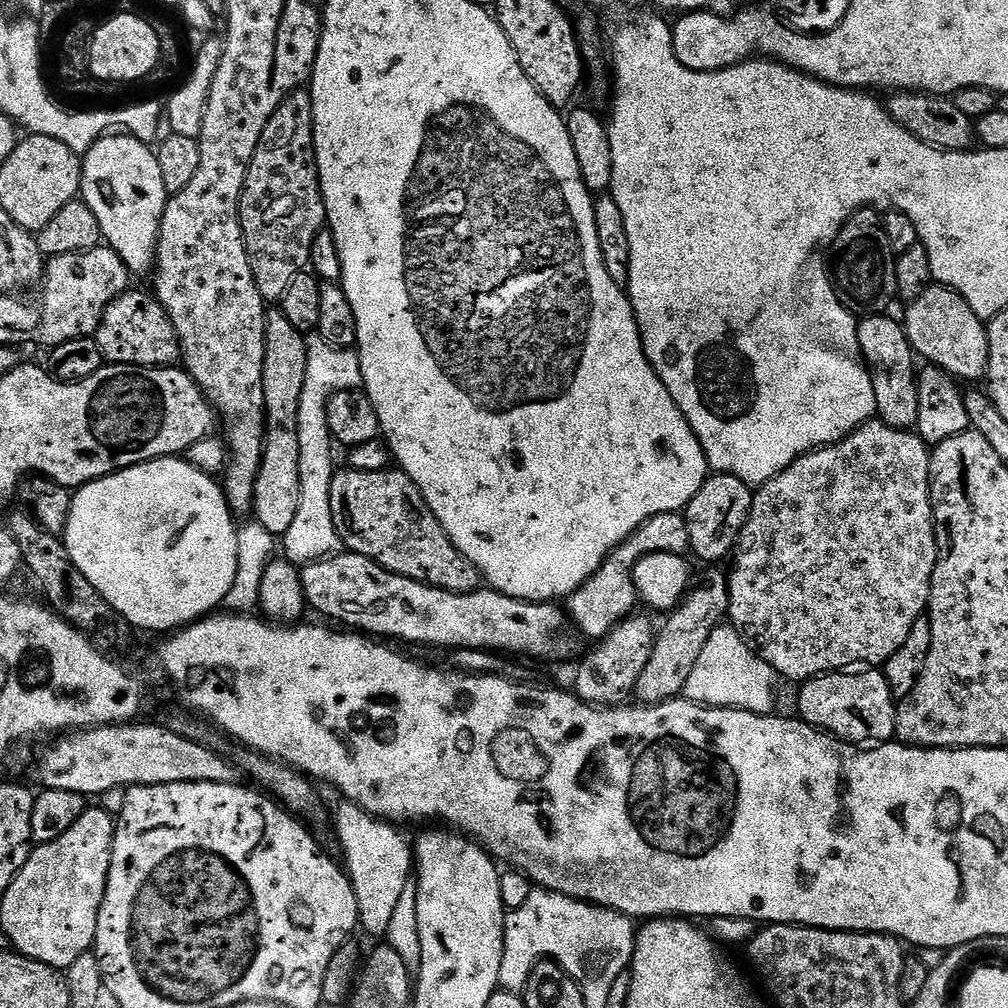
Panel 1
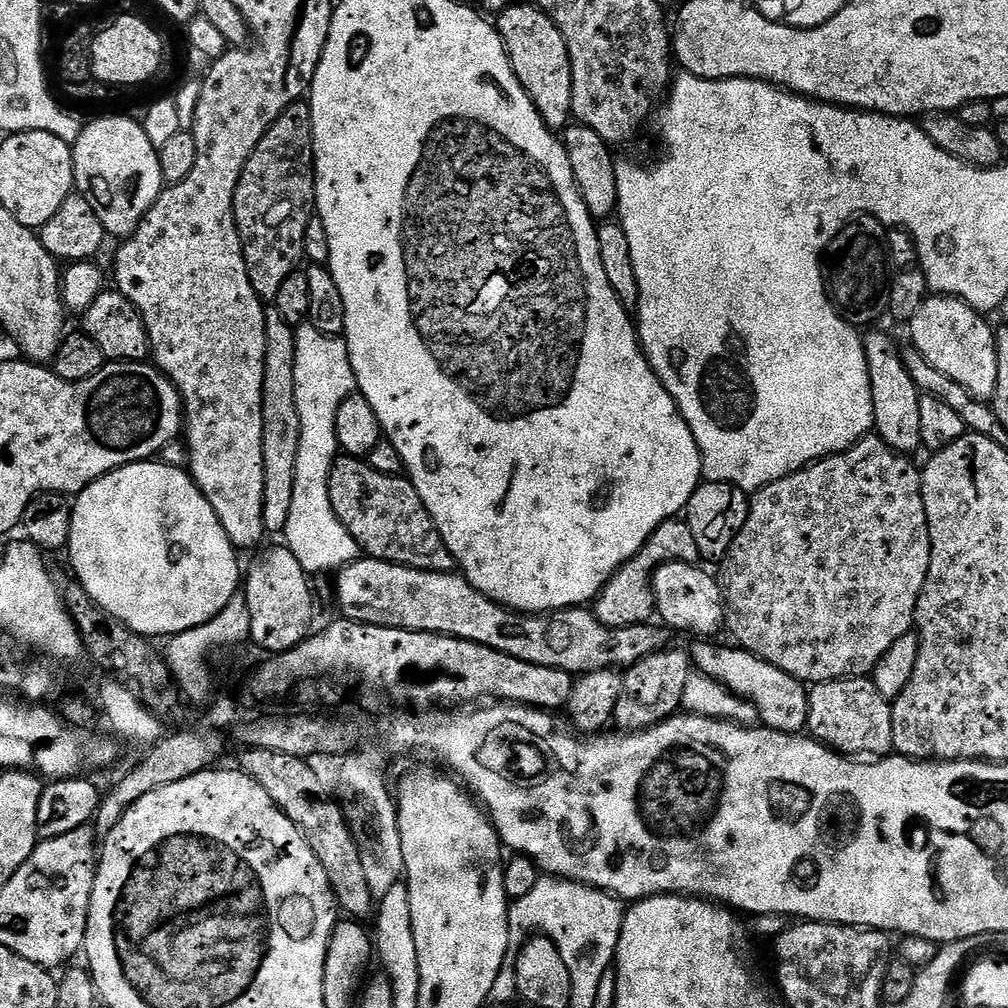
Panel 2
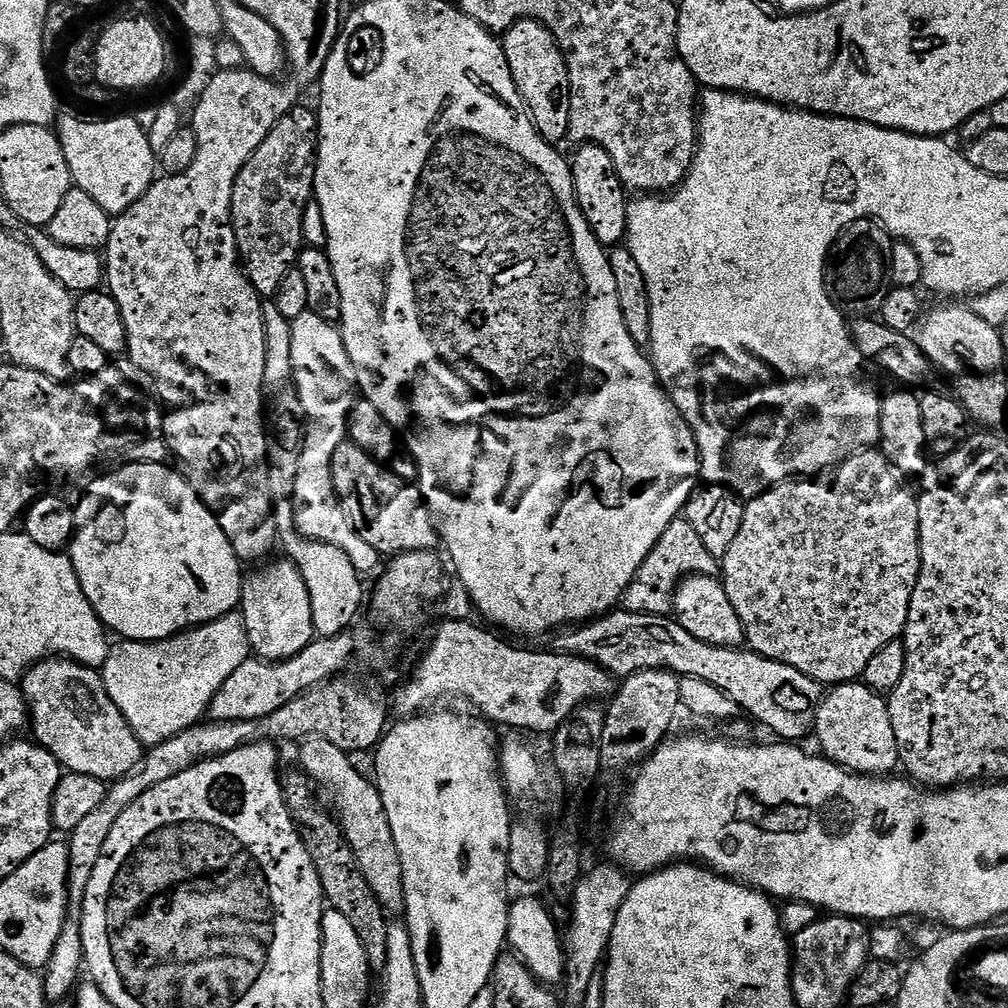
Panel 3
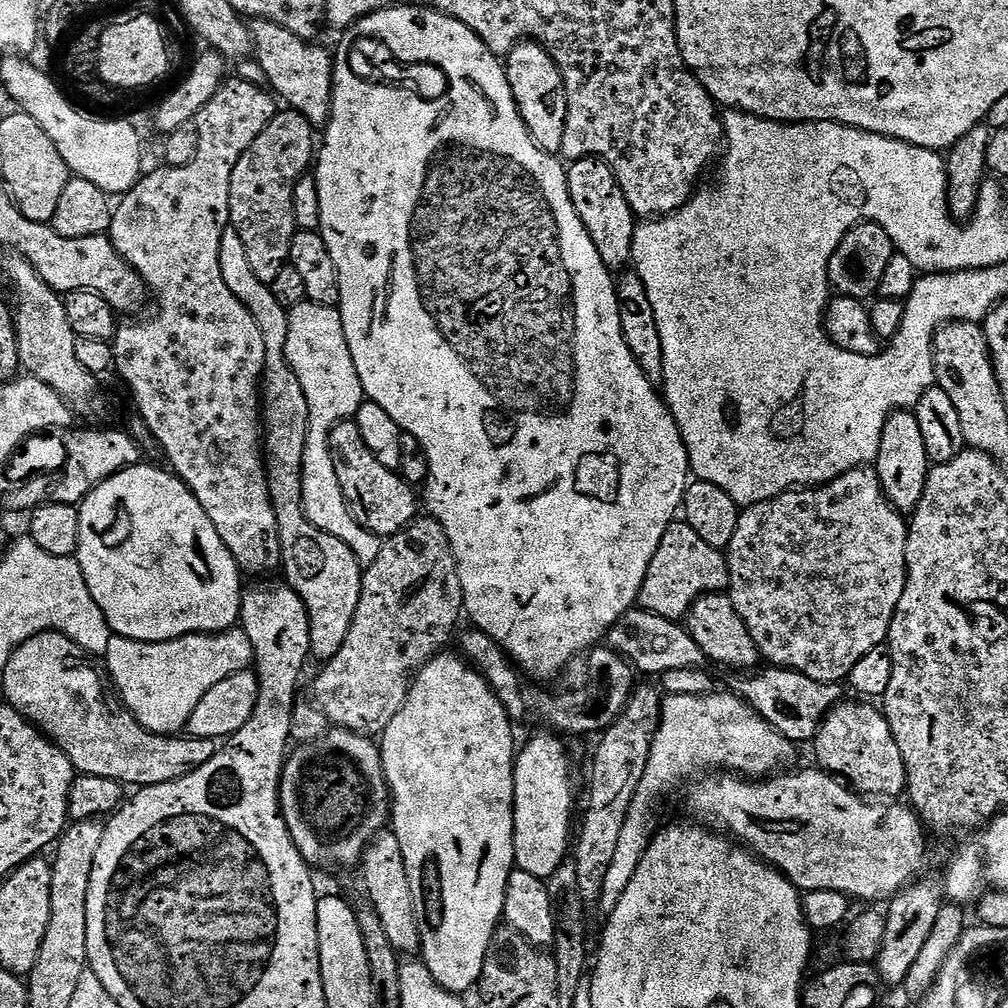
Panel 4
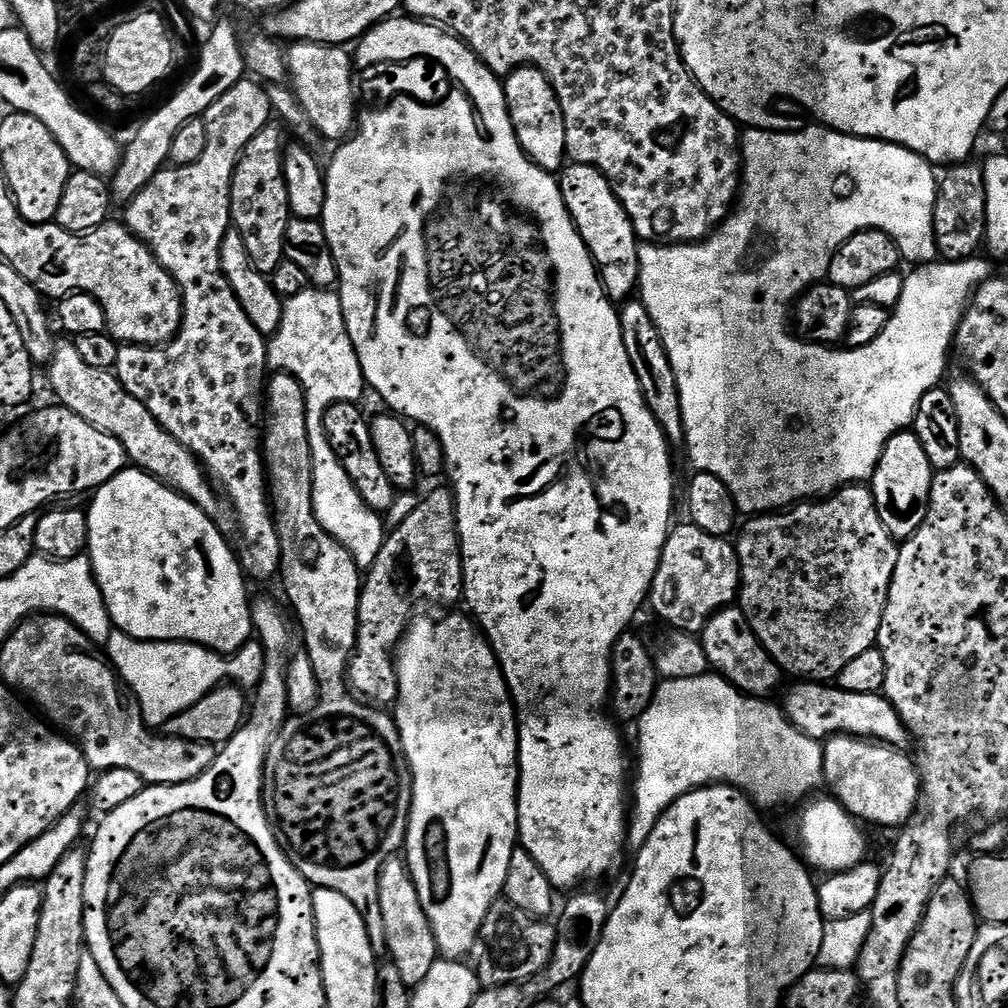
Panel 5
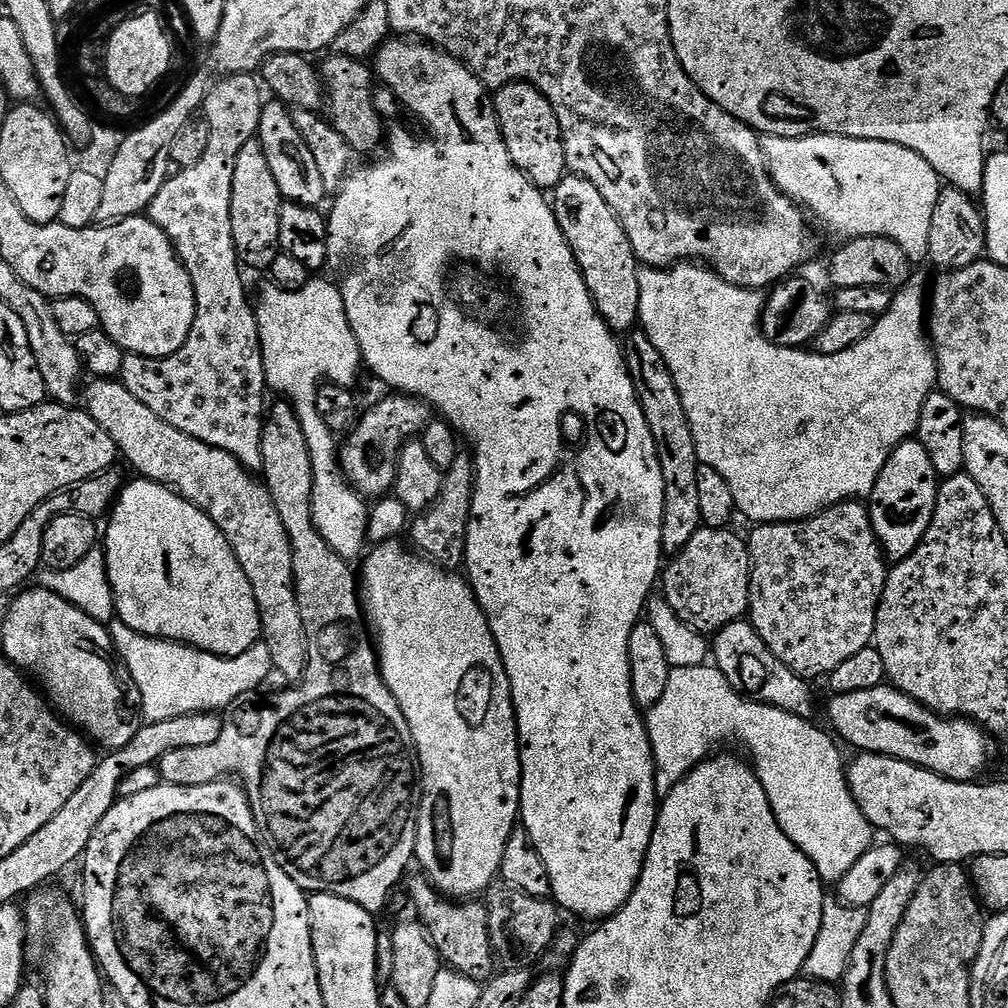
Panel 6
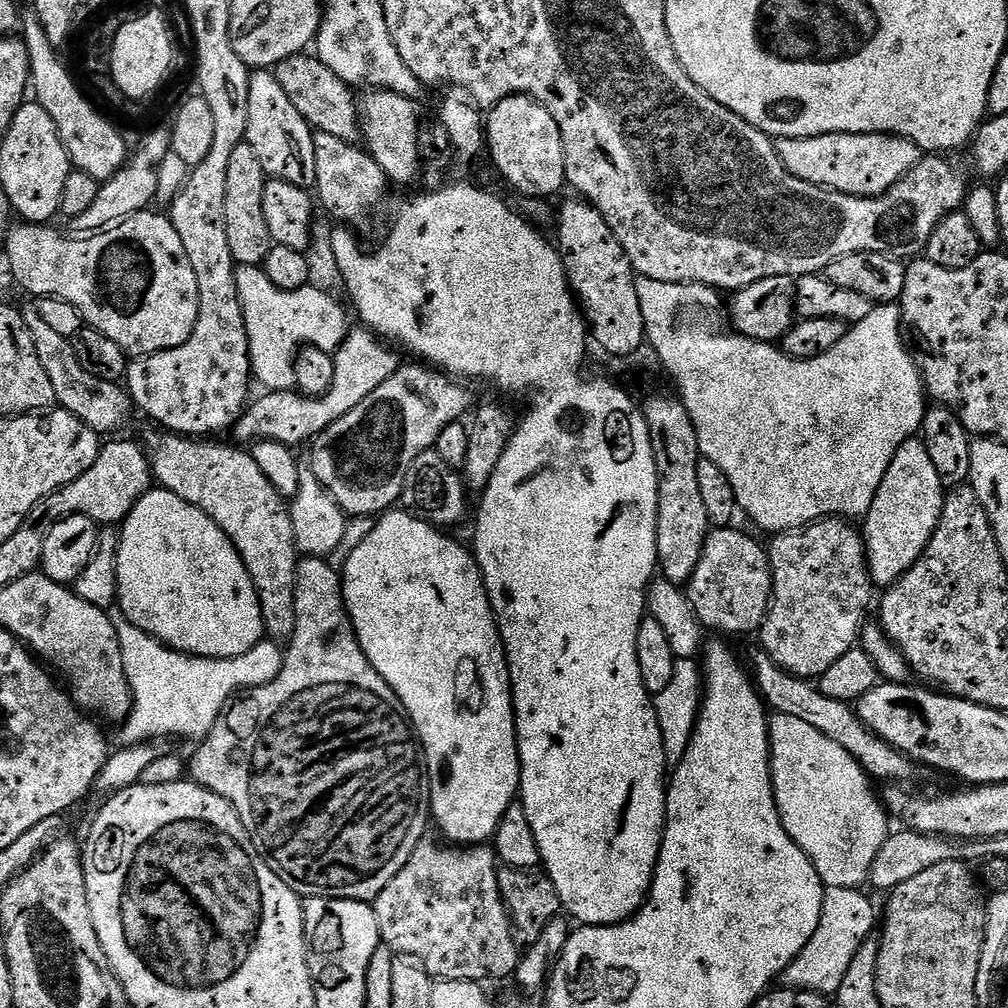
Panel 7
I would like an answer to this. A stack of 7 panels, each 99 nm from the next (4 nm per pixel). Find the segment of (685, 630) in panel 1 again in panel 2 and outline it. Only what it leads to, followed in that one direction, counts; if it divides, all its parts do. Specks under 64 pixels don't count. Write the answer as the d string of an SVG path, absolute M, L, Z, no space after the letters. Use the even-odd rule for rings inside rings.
M669 646L662 652L655 652L642 658L623 673L622 694L618 697L618 706L614 706L612 715L615 727L621 733L644 732L677 715L682 708L682 690L694 665L689 653L675 646Z

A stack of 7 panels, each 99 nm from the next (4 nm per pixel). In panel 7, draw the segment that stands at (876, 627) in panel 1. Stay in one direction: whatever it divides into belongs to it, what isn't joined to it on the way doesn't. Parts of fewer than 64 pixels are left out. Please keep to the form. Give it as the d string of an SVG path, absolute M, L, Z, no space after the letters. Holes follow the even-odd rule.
M825 518L793 532L781 532L771 537L772 545L767 545L768 564L774 577L772 582L772 602L758 633L759 647L775 664L782 666L792 676L802 680L815 681L842 654L857 647L860 638L864 611L868 608L868 596L864 588L856 584L852 576L868 576L868 557L864 555L864 538L859 527L844 518Z

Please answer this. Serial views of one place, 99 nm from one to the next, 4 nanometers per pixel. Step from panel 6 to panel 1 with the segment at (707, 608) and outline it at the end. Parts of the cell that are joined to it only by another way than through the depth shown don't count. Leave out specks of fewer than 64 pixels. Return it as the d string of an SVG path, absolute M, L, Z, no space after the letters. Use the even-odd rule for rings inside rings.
M663 512L654 518L647 520L634 534L630 534L616 547L609 556L604 559L602 566L590 579L578 590L574 590L566 600L566 611L573 624L576 625L581 637L592 639L592 642L599 642L605 636L609 636L627 616L633 615L637 611L638 597L634 586L634 566L646 558L646 554L674 554L684 556L690 549L690 530L686 530L686 522L680 512Z

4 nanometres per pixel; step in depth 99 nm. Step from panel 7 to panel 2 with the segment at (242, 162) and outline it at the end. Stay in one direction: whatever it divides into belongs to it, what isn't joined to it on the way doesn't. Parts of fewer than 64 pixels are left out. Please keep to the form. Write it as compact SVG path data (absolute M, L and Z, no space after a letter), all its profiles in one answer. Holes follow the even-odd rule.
M297 102L286 106L286 110L282 110L274 126L266 130L254 154L250 154L242 170L242 178L238 178L238 186L234 190L232 209L242 242L246 270L250 274L250 286L254 286L254 294L258 294L258 298L265 302L276 301L282 282L286 282L286 278L290 278L290 274L297 271L304 260L306 222L314 218L316 203L316 159L313 142L314 122L311 103Z

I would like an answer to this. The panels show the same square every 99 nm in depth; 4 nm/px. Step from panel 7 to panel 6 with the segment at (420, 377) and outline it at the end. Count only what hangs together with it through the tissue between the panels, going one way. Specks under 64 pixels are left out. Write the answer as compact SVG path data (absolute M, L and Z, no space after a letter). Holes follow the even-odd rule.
M403 394L388 395L392 396L378 401L357 419L356 427L347 433L348 441L338 448L338 467L344 479L365 498L383 498L393 491L400 451L409 438L424 431L430 419L430 408L424 401Z

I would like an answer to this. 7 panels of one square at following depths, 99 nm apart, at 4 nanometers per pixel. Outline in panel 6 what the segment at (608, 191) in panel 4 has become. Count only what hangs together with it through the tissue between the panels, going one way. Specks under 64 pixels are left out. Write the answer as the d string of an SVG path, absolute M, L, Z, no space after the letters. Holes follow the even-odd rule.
M564 175L558 186L551 189L550 203L598 314L611 332L627 334L633 331L640 319L640 268L630 238L626 238L626 230L622 230L622 222L618 222L598 186L581 176Z

